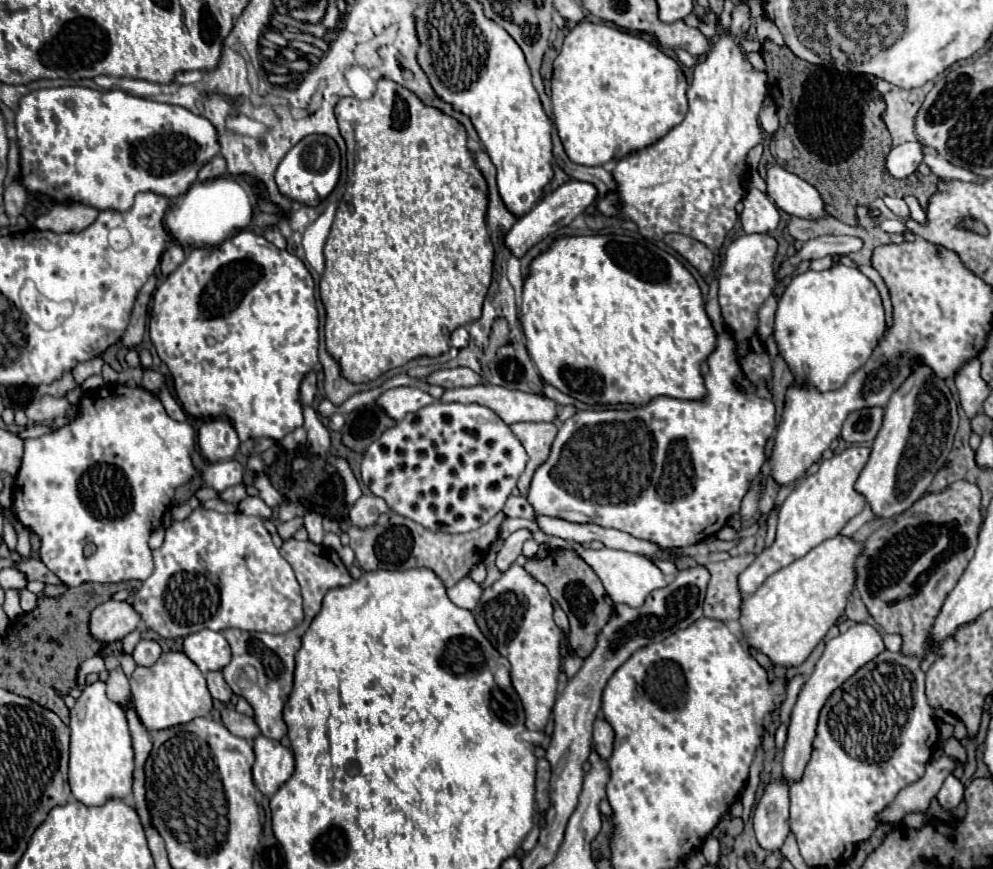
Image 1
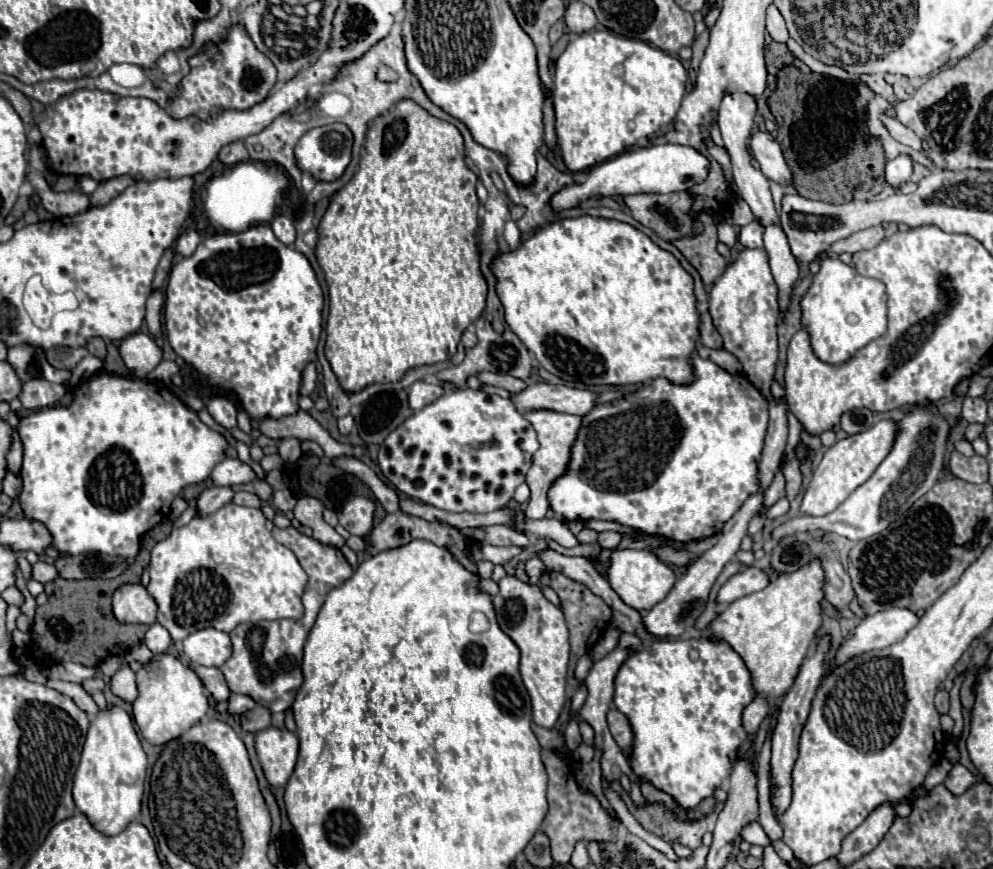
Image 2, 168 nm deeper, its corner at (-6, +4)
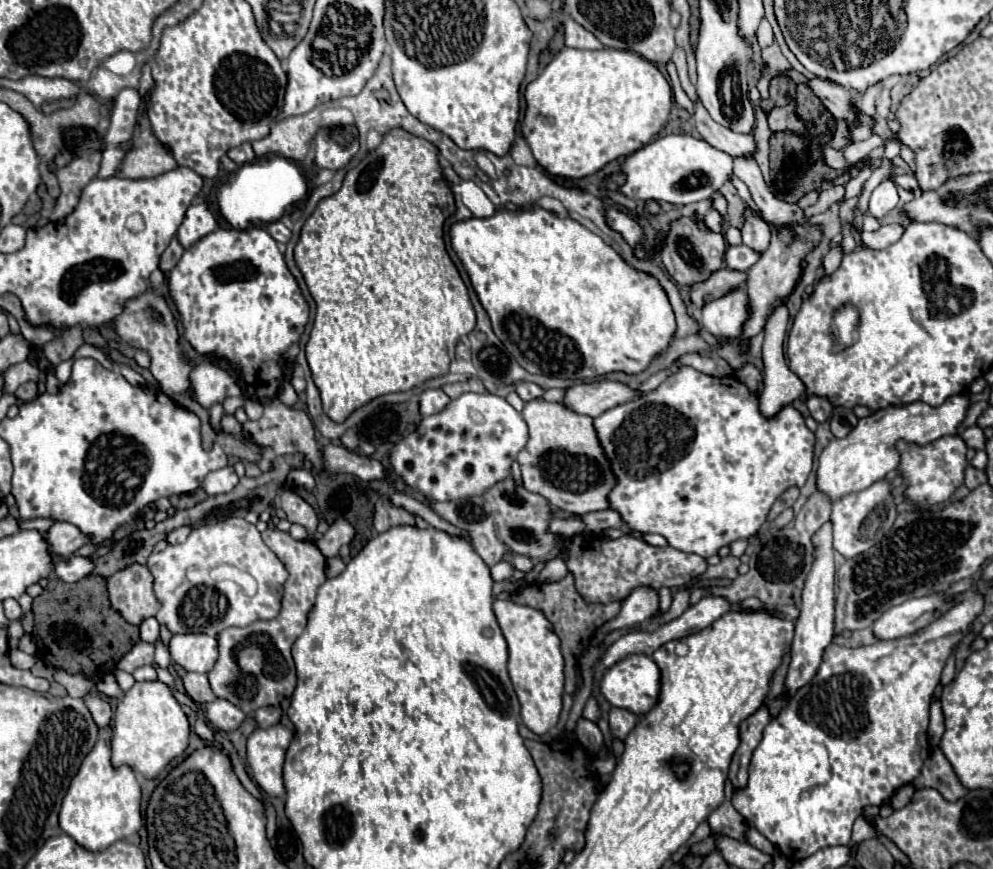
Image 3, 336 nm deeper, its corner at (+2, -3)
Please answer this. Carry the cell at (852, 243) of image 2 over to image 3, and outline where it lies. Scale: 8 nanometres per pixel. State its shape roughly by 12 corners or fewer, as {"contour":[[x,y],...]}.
{"contour":[[886,224],[876,232],[862,232],[866,248],[882,248],[898,242],[902,224]]}

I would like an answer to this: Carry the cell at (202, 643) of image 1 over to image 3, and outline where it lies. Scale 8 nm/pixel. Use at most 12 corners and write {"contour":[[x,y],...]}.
{"contour":[[174,634],[170,656],[188,672],[210,672],[216,638]]}

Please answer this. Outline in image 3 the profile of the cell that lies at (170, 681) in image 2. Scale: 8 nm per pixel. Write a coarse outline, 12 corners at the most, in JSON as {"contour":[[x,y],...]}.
{"contour":[[136,682],[120,700],[112,766],[154,780],[188,748],[170,688]]}

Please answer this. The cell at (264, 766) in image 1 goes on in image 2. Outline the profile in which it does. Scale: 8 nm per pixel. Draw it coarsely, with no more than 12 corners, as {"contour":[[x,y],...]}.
{"contour":[[268,727],[256,753],[272,787],[286,787],[298,761],[298,737]]}

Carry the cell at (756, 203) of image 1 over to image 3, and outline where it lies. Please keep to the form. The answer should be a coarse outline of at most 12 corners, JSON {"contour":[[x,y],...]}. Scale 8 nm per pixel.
{"contour":[[730,246],[724,256],[730,270],[746,272],[760,254],[744,246]]}

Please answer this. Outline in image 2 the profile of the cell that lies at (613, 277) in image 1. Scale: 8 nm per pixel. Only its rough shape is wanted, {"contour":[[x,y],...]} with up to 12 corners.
{"contour":[[576,217],[492,265],[566,383],[692,383],[694,279]]}

